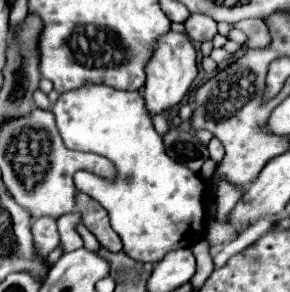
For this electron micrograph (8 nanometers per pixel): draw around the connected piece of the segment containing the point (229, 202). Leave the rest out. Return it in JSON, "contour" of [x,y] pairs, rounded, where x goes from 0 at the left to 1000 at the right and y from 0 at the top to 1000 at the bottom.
{"contour":[[[776,616],[755,623],[755,644],[748,644],[748,747],[755,753],[776,753],[783,733],[797,726],[797,712],[824,692],[838,651],[783,630]]]}

